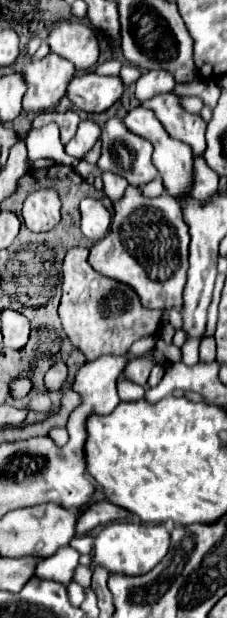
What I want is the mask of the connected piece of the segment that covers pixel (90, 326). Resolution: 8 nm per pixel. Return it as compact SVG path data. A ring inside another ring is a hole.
M70 248L64 258L62 268L62 300L60 300L60 320L66 336L70 342L84 352L88 360L94 360L104 354L112 356L124 356L132 342L136 342L142 336L140 324L160 324L162 312L160 310L148 310L140 304L138 294L118 280L106 278L98 274L88 264L88 250L86 248ZM110 306L130 306L128 310L114 310L110 312Z

